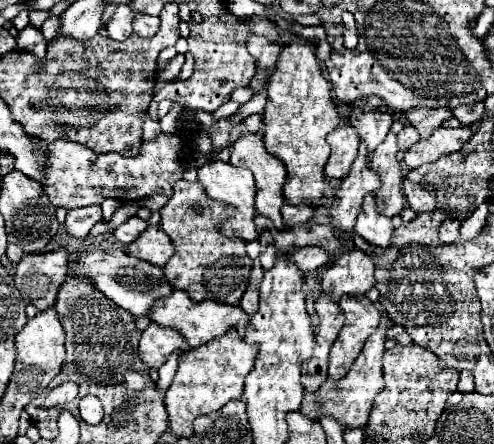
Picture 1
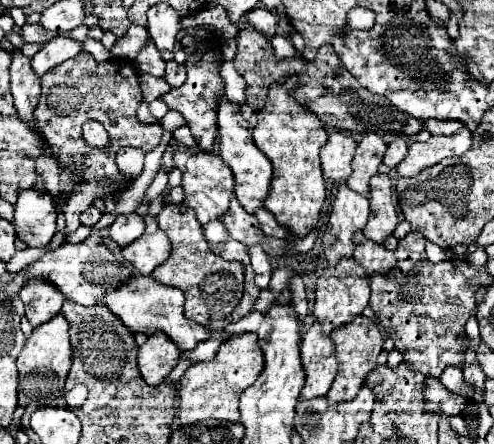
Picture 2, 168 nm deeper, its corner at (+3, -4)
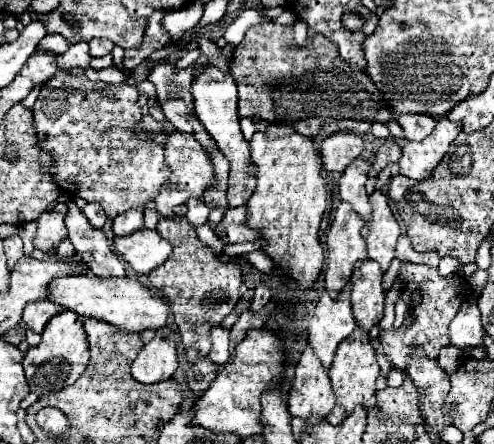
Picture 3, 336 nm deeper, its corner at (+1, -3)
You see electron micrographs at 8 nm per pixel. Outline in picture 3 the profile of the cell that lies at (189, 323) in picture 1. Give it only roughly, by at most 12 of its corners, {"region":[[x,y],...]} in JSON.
{"region":[[69,276],[49,300],[123,332],[167,326],[169,300],[137,278]]}

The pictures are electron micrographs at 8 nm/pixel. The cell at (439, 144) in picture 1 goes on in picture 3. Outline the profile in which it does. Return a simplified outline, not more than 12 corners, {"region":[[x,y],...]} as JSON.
{"region":[[441,118],[435,134],[405,142],[401,174],[427,178],[463,124]]}

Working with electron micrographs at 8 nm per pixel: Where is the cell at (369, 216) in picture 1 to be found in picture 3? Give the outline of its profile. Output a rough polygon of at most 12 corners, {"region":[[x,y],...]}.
{"region":[[361,260],[351,276],[353,314],[369,332],[385,308],[383,272]]}

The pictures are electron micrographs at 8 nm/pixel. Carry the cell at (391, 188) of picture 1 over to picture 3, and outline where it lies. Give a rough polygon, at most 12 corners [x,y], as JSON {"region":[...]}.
{"region":[[385,192],[369,196],[361,234],[367,254],[387,272],[401,228]]}

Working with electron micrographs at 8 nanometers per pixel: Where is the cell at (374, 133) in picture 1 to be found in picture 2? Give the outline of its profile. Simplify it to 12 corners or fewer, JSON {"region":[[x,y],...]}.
{"region":[[377,133],[361,139],[353,157],[349,189],[369,197],[387,145]]}

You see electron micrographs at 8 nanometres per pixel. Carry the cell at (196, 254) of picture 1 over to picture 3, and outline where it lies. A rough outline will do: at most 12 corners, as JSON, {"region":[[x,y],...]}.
{"region":[[185,216],[161,218],[173,246],[149,274],[179,332],[209,336],[239,302],[241,266],[223,262]]}

